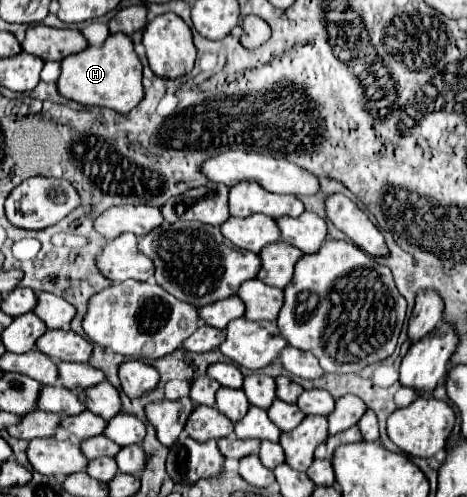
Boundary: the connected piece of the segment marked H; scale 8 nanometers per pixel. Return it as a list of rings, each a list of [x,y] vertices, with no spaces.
[[[122,33],[108,35],[108,39],[100,47],[88,45],[84,51],[62,59],[60,67],[62,67],[62,73],[56,83],[58,93],[82,105],[98,105],[98,107],[114,109],[118,113],[128,113],[144,97],[142,63],[134,53],[134,47],[128,35],[122,35]]]

